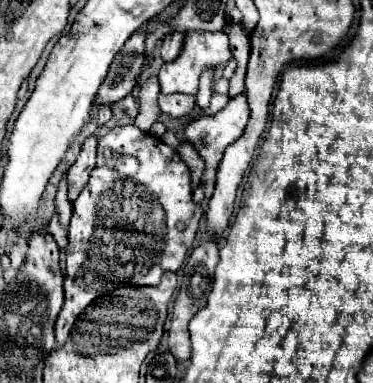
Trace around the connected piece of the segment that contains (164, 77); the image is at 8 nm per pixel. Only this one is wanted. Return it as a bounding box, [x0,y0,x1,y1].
[159,31,231,95]

